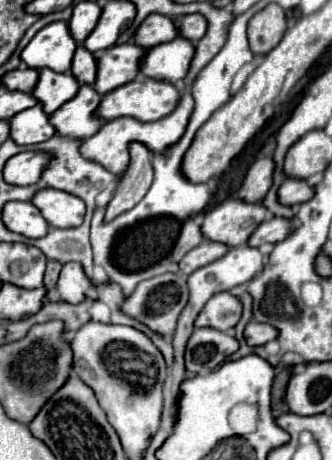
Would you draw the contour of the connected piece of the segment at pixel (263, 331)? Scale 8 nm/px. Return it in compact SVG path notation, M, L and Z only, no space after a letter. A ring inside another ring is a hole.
M247 323L245 331L245 341L249 347L257 347L257 345L265 345L267 341L273 341L277 337L277 329L275 327L269 327L265 323Z

